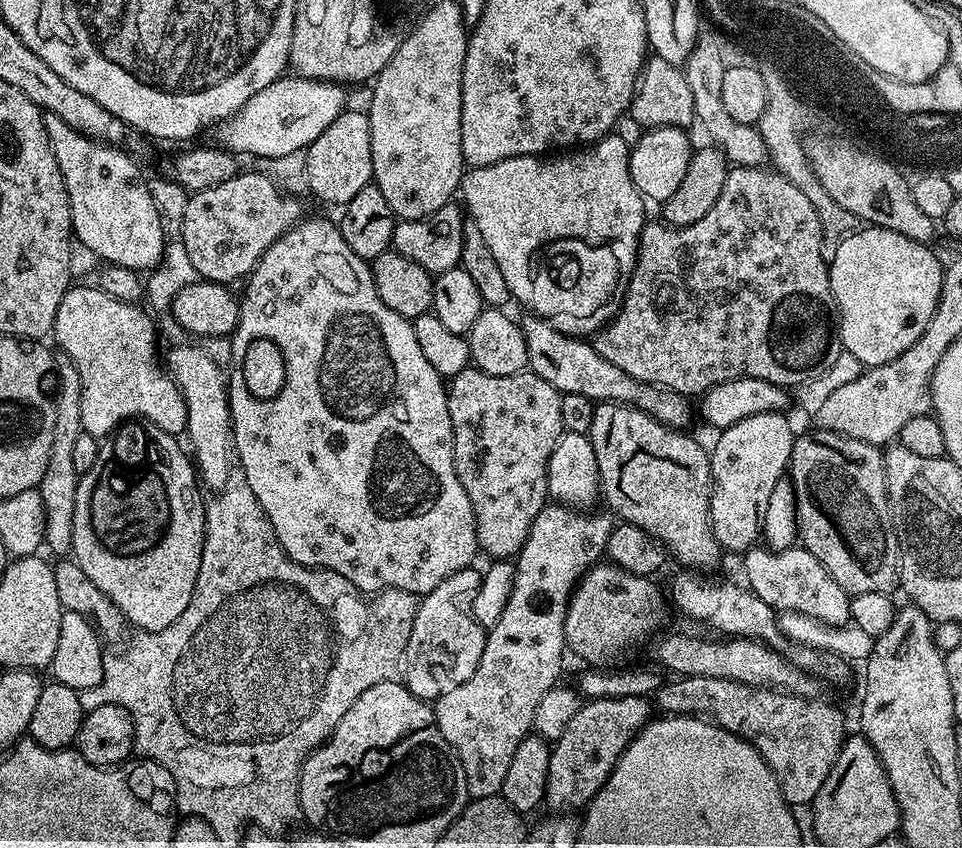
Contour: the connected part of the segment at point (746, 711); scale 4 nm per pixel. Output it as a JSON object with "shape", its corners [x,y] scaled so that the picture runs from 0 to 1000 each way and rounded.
{"shape":[[[733,797],[699,800],[695,807],[694,803],[687,805],[680,818],[680,830],[687,841],[695,844],[726,844],[755,860],[767,870],[779,873],[784,884],[788,884],[788,889],[792,889],[792,894],[800,903],[820,949],[843,949],[850,932],[854,932],[854,922],[859,922],[879,871],[876,842],[867,831],[860,830],[857,823],[822,821],[806,811],[785,811],[762,802]]]}

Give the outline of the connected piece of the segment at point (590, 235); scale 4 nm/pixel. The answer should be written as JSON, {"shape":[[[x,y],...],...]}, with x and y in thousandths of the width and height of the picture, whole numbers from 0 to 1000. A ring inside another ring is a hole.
{"shape":[[[640,159],[627,160],[620,169],[600,173],[589,182],[574,182],[569,186],[564,183],[540,184],[538,186],[526,186],[522,191],[514,191],[509,196],[500,198],[488,197],[482,209],[478,211],[476,223],[477,230],[479,232],[482,230],[480,241],[489,256],[489,263],[497,267],[501,281],[505,281],[505,290],[509,290],[509,300],[514,300],[514,309],[518,309],[518,315],[522,318],[522,328],[526,328],[526,337],[530,337],[532,354],[535,357],[545,358],[549,363],[548,367],[572,380],[582,393],[600,399],[616,395],[640,373],[643,360],[649,356],[649,342],[653,338],[653,330],[657,327],[657,320],[661,313],[661,296],[672,263],[672,256],[669,256],[672,236],[659,219],[653,199],[654,166],[651,167]]]}

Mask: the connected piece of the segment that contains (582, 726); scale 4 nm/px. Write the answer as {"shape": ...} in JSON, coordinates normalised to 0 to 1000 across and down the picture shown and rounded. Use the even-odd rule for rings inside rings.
{"shape":[[[667,821],[625,823],[604,829],[601,842],[597,842],[588,861],[584,861],[584,870],[574,877],[572,908],[565,933],[569,952],[578,953],[574,955],[606,954],[614,946],[631,922],[632,914],[657,871],[675,853],[679,843],[677,840],[680,840],[679,831]]]}

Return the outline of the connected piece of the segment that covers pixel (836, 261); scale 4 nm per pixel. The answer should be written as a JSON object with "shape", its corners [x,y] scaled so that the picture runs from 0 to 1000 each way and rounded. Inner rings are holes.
{"shape":[[[910,267],[895,268],[895,274],[890,274],[887,278],[881,278],[869,292],[869,298],[864,298],[863,310],[861,313],[861,327],[863,328],[863,342],[869,353],[869,366],[871,369],[871,386],[873,388],[873,404],[876,414],[888,417],[888,422],[892,422],[895,432],[902,434],[912,434],[918,429],[924,429],[929,422],[933,422],[942,413],[946,413],[946,408],[950,408],[950,403],[954,403],[954,399],[958,399],[958,394],[963,389],[963,384],[967,380],[967,375],[971,370],[971,366],[977,355],[977,343],[979,342],[979,333],[981,331],[982,313],[977,311],[977,307],[968,297],[965,288],[955,288],[946,281],[942,281],[938,276],[933,276],[929,271],[921,271]]]}

